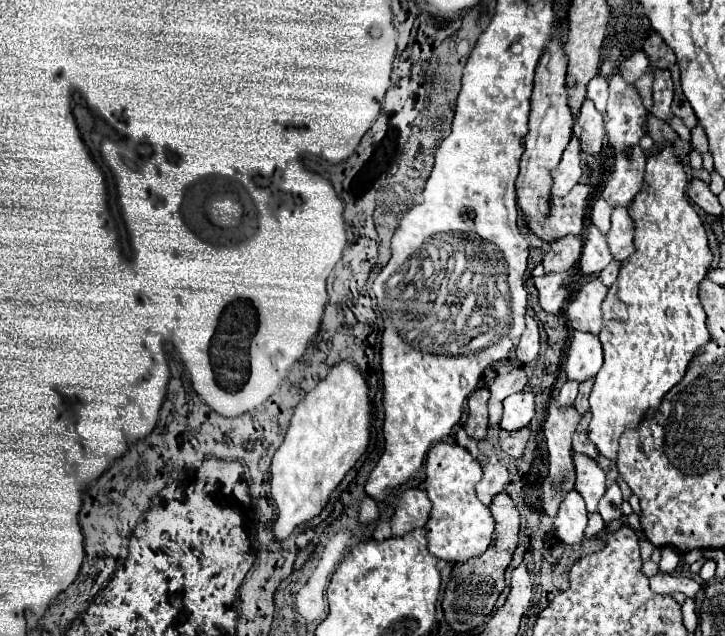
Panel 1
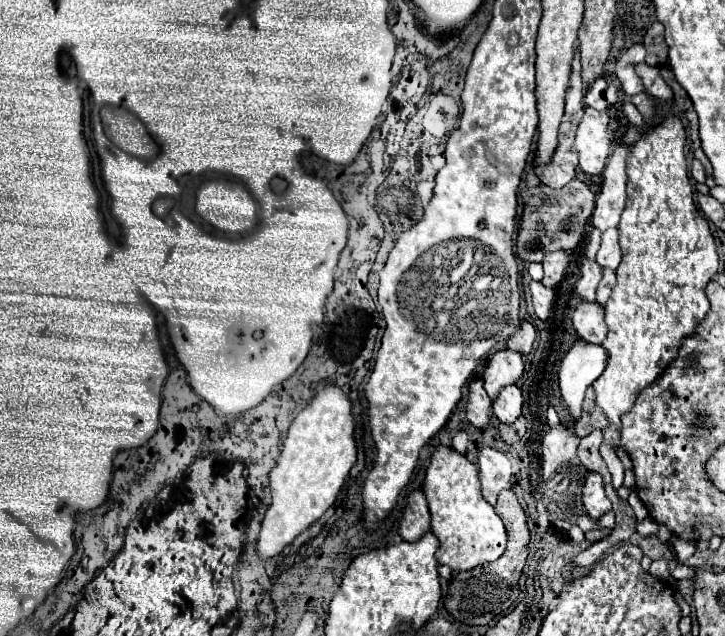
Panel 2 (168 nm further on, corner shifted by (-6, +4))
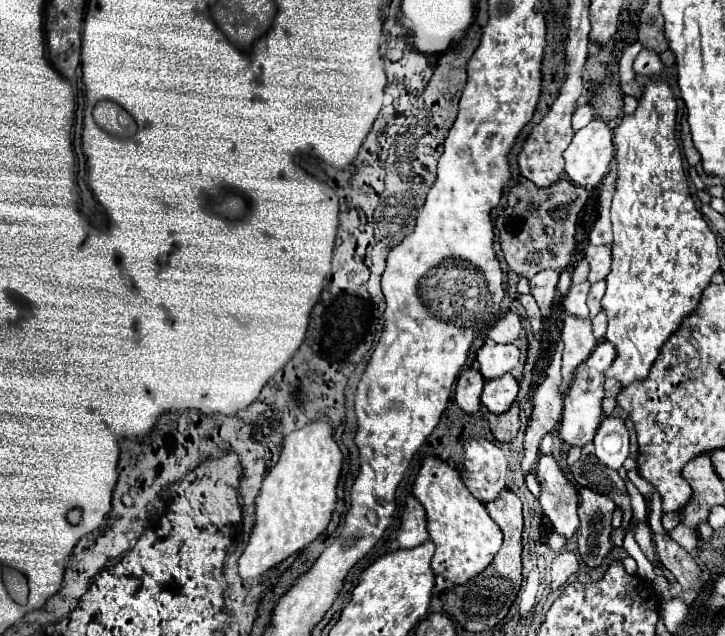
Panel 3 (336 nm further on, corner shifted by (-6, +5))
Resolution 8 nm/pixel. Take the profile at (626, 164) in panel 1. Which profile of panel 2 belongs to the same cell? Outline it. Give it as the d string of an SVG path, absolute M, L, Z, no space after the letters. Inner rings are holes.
M625 143L617 145L613 155L609 157L605 171L603 171L601 193L597 195L597 207L591 217L593 227L597 227L601 231L605 231L609 227L617 227L619 217L625 209L625 203L627 203L627 193L625 193L627 157L629 157L629 145L625 145Z

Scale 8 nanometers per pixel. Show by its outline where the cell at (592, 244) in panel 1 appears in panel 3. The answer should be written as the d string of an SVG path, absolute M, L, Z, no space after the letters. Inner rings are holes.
M589 282L571 286L571 290L567 292L567 296L563 300L563 306L565 306L567 314L577 316L577 318L587 318L589 316L589 310L587 310L587 304L585 304L587 292L589 292Z

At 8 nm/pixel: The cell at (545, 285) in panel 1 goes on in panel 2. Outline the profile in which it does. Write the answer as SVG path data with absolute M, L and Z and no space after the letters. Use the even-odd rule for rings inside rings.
M531 281L529 285L533 295L533 307L539 319L547 319L553 305L555 305L555 291L551 287L545 287L541 281Z

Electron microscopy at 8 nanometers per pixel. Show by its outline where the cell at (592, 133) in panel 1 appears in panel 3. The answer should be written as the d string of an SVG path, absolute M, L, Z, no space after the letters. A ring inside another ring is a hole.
M595 118L595 120L591 120L585 128L581 128L573 136L569 148L563 152L563 158L565 158L565 174L567 174L567 178L575 186L581 186L585 190L591 190L591 188L595 188L607 176L609 164L611 164L613 156L615 156L613 132L611 132L611 128L603 120Z

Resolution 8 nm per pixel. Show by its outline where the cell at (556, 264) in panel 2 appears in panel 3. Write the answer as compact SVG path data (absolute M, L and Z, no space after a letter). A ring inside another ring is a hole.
M545 270L545 272L541 272L541 274L535 274L535 276L529 280L531 294L533 294L537 306L541 308L543 326L549 322L549 316L551 316L557 282L559 282L559 272L557 272L557 270Z

